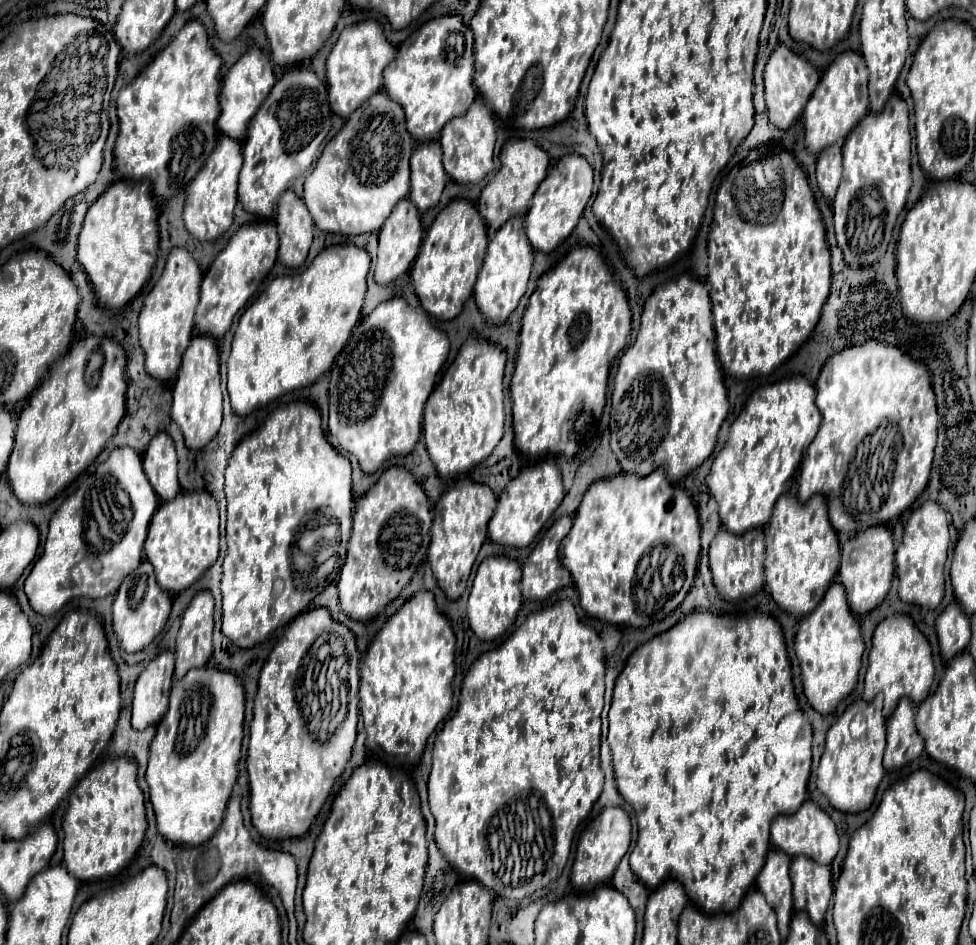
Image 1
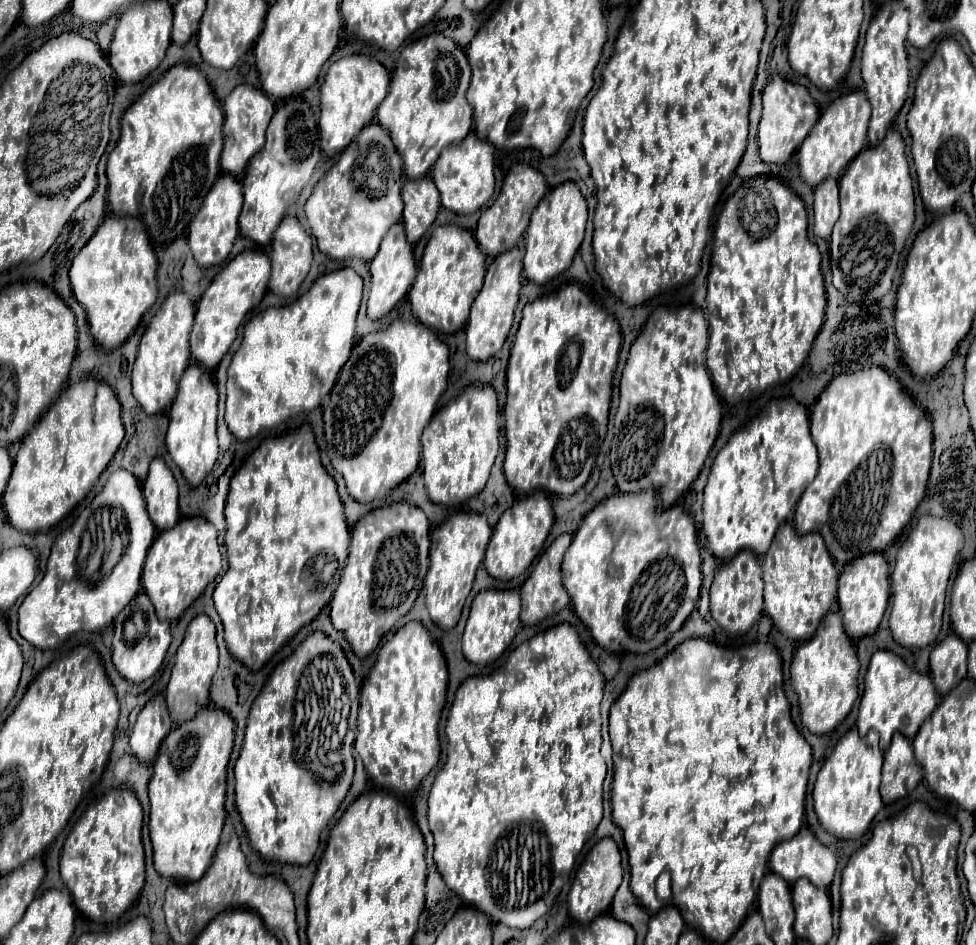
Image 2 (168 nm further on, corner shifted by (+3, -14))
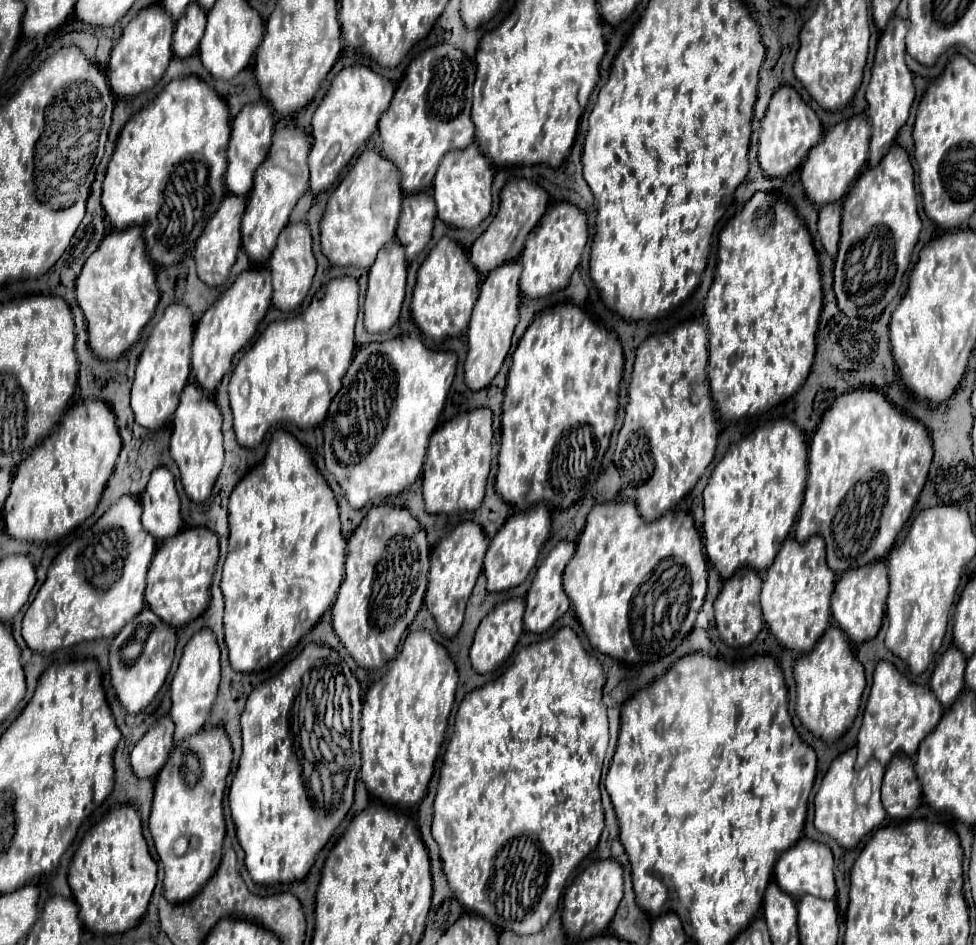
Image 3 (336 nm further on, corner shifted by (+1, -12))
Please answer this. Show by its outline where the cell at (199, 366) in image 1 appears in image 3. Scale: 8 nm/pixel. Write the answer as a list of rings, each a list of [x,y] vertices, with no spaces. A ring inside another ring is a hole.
[[[187,384],[181,394],[181,402],[173,416],[173,434],[171,434],[171,458],[181,470],[181,482],[185,494],[193,502],[203,502],[221,472],[223,466],[223,436],[221,436],[223,416],[219,406],[211,396],[207,396],[199,384]]]

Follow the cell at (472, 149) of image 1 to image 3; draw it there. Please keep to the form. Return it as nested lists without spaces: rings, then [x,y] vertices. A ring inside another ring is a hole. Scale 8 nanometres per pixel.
[[[475,142],[463,150],[449,152],[447,156],[443,156],[433,180],[437,216],[445,224],[459,228],[479,226],[491,212],[491,182],[493,182],[491,160],[485,154],[481,154]]]

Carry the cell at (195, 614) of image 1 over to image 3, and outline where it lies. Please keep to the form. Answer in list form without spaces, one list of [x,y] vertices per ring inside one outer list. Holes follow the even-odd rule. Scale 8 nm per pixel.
[[[203,628],[197,634],[193,634],[193,638],[187,642],[181,662],[179,662],[179,668],[171,680],[173,706],[171,706],[169,714],[171,714],[171,720],[175,722],[175,740],[183,740],[205,726],[209,710],[217,696],[219,672],[221,672],[221,666],[219,666],[217,638],[209,628]]]

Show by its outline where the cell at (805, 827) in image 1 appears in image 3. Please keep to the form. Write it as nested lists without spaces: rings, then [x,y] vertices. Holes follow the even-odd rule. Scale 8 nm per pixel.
[[[801,838],[799,842],[795,842],[795,846],[791,846],[791,850],[785,850],[779,856],[779,862],[775,864],[775,880],[779,884],[779,888],[787,894],[791,894],[793,898],[801,898],[805,894],[813,894],[825,900],[835,898],[835,876],[833,876],[833,854],[831,848],[821,844],[821,842],[813,842],[809,838]]]

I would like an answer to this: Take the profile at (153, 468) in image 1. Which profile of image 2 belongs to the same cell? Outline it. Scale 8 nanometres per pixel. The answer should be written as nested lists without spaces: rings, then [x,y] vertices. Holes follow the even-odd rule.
[[[155,458],[149,468],[149,476],[143,482],[143,498],[147,514],[157,530],[169,530],[177,524],[177,482],[161,458]]]

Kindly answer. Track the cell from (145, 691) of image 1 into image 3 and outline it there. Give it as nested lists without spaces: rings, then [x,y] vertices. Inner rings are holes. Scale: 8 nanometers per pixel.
[[[169,716],[159,718],[131,750],[131,766],[139,778],[153,778],[173,750],[173,722]]]

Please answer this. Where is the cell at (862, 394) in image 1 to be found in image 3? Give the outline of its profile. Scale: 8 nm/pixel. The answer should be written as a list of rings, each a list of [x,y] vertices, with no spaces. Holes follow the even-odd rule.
[[[851,390],[841,394],[827,408],[809,442],[809,480],[795,538],[799,536],[799,542],[805,542],[809,534],[821,534],[827,544],[827,564],[835,572],[883,560],[913,512],[927,480],[931,458],[931,436],[923,422],[909,418],[881,390]]]

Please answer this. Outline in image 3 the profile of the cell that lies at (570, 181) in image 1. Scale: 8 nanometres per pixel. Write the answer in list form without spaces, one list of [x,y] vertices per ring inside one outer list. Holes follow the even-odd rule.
[[[555,202],[547,208],[535,230],[527,234],[525,248],[521,252],[523,274],[519,278],[519,288],[527,298],[541,298],[569,284],[573,270],[577,268],[583,248],[587,244],[587,216],[581,208],[571,202]]]

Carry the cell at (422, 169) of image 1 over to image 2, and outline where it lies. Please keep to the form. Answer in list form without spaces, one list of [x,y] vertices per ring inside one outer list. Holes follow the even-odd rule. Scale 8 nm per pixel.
[[[429,176],[425,180],[407,180],[403,184],[403,204],[403,226],[407,240],[417,244],[435,222],[441,208],[437,204],[437,188],[433,188],[433,180]]]

